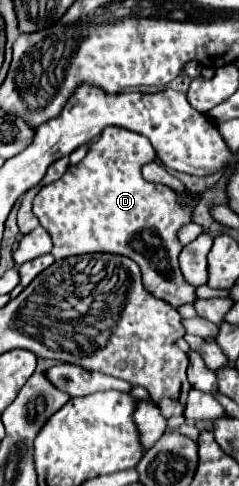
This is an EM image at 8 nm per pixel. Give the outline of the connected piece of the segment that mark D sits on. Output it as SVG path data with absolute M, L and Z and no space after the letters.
M115 125L105 127L101 131L101 137L89 145L89 151L81 163L69 165L65 175L59 181L43 187L35 195L33 213L51 235L53 242L51 255L55 259L65 259L65 257L81 255L81 253L101 253L101 251L131 257L141 267L145 289L169 301L173 307L179 307L183 303L195 301L195 287L189 287L185 279L181 279L179 261L177 261L181 253L181 243L177 241L177 235L175 235L181 225L191 221L191 209L185 205L179 205L175 193L169 187L147 183L141 177L141 167L151 161L155 161L155 151L149 139Z

